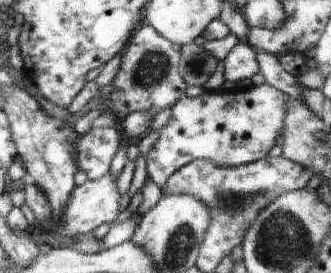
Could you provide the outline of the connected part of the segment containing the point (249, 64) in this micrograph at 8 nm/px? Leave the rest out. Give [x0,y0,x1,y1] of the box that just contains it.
[222,41,260,82]

